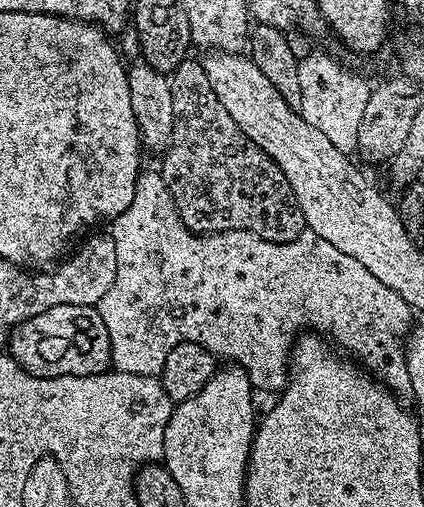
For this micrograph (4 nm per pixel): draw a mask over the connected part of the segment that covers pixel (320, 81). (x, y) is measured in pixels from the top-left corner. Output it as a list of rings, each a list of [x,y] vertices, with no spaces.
[[[313,49],[299,59],[302,117],[307,123],[322,131],[342,153],[350,154],[358,146],[357,131],[371,94],[370,84],[345,69],[329,54]]]

